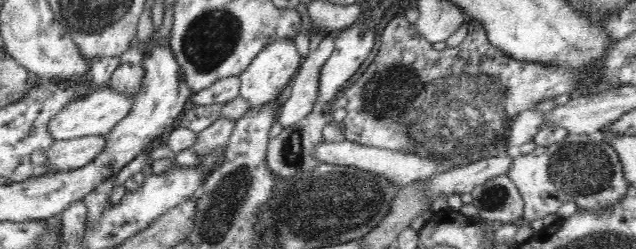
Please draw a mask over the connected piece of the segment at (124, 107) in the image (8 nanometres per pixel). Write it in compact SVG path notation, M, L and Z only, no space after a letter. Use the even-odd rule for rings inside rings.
M114 88L98 89L93 94L87 94L81 99L66 106L60 114L50 122L50 133L58 140L71 140L91 135L108 135L124 118L131 114L136 104L136 95L126 95Z

